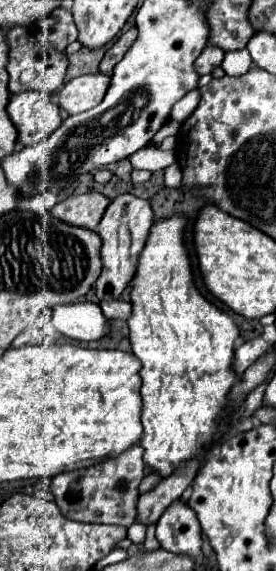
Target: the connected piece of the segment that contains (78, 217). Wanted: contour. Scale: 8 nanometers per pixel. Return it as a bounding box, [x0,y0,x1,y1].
[48,192,110,230]

